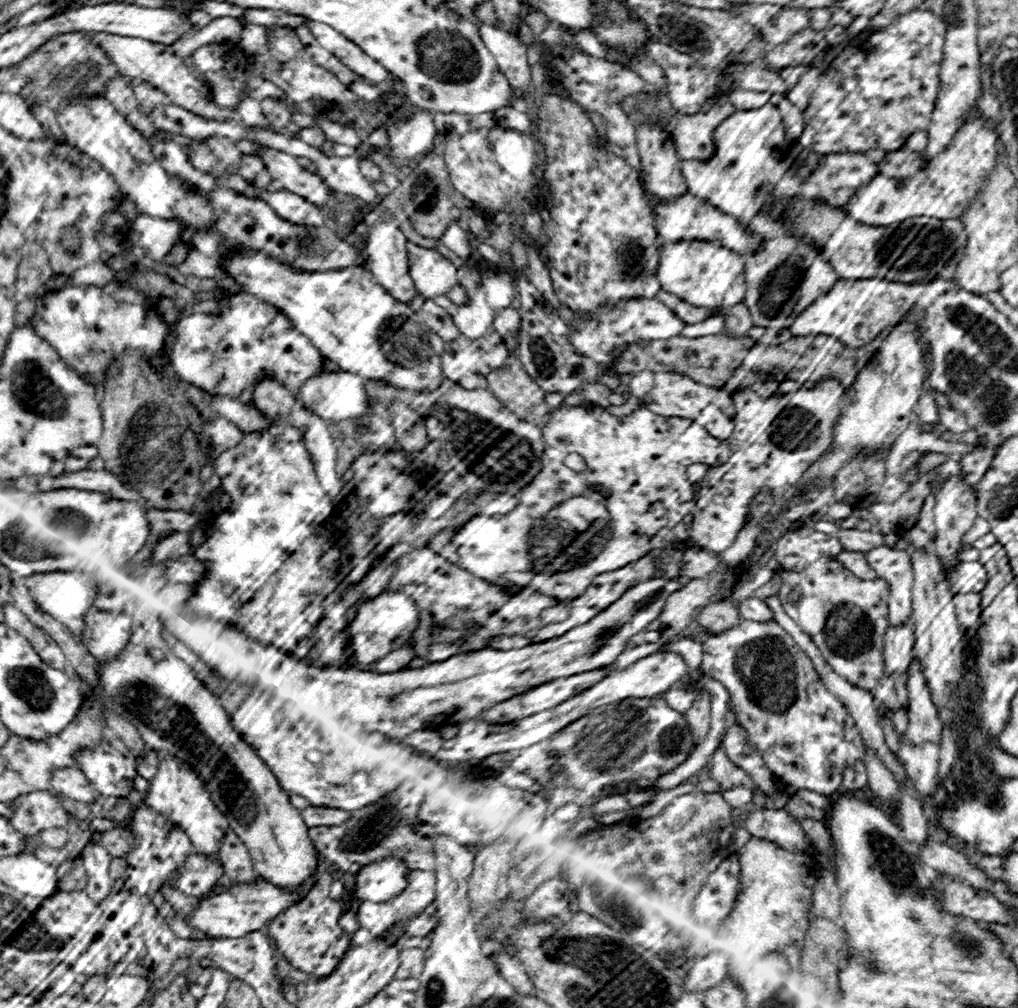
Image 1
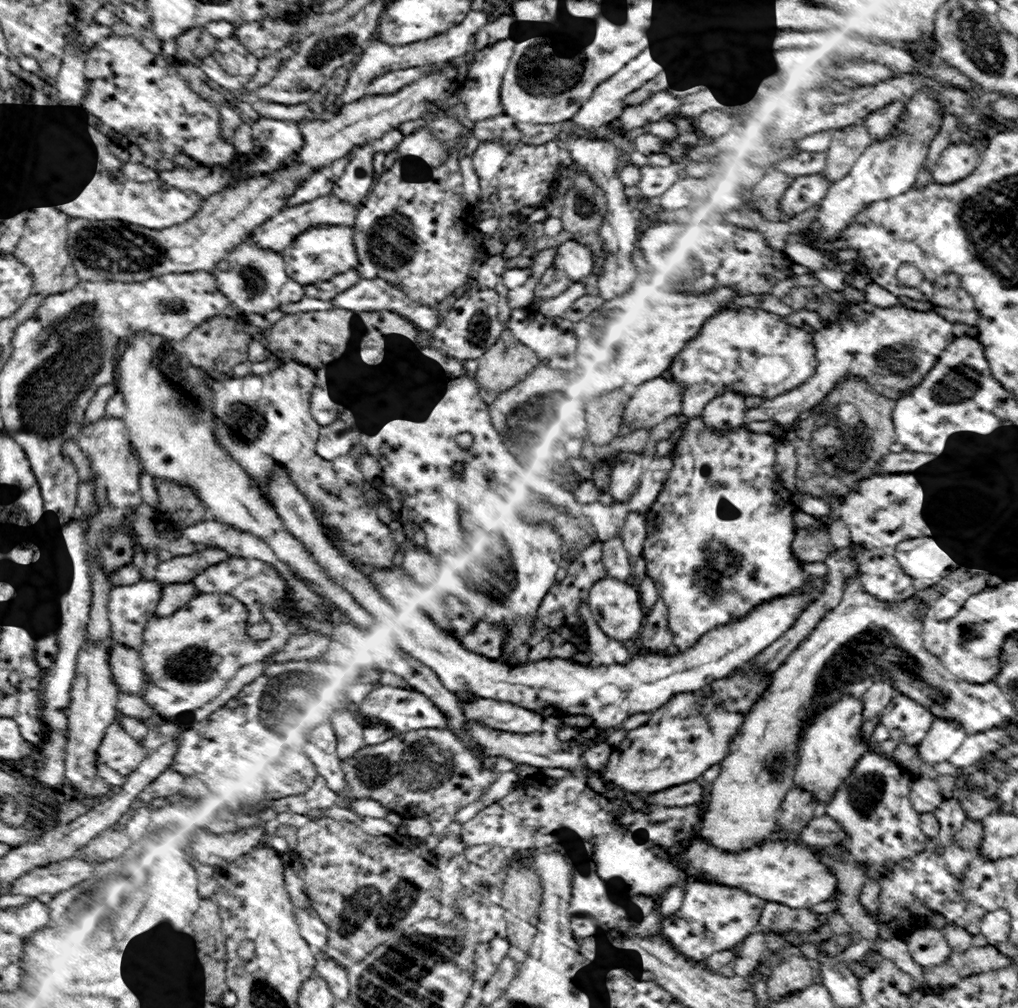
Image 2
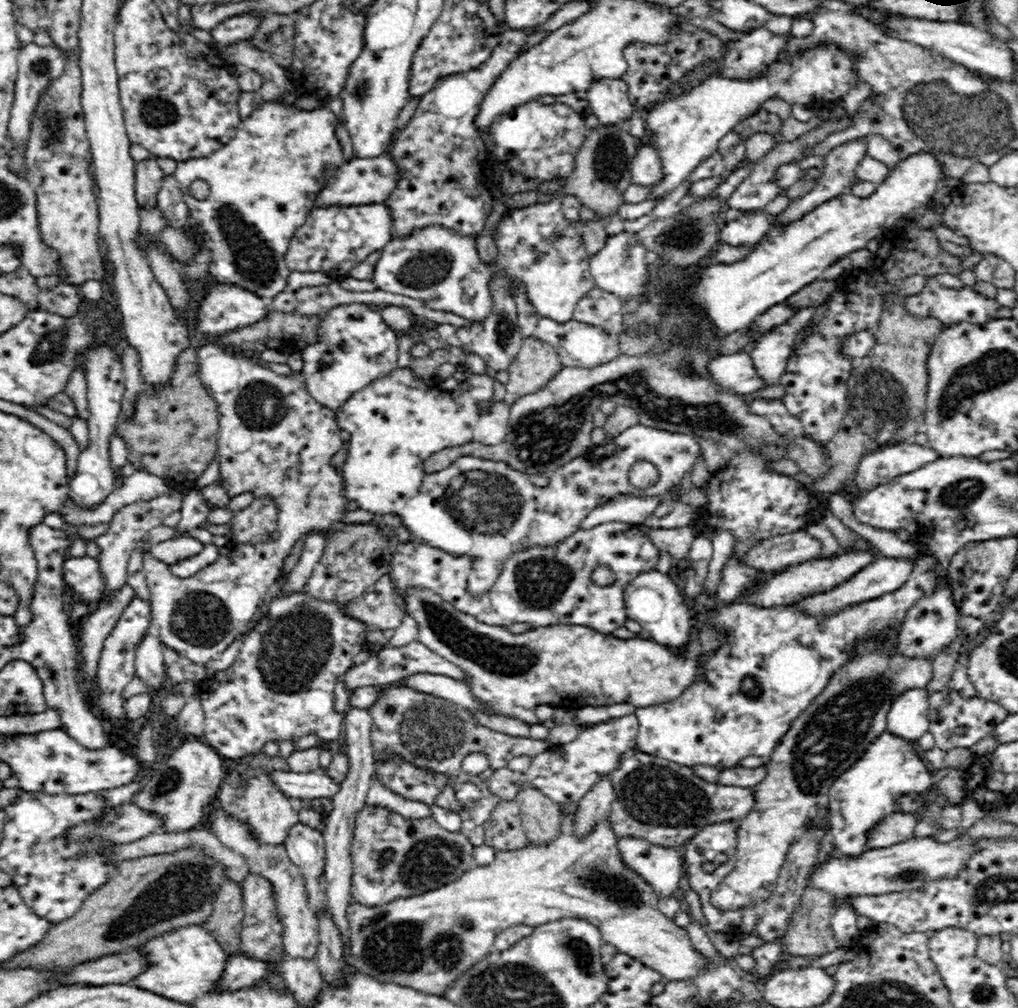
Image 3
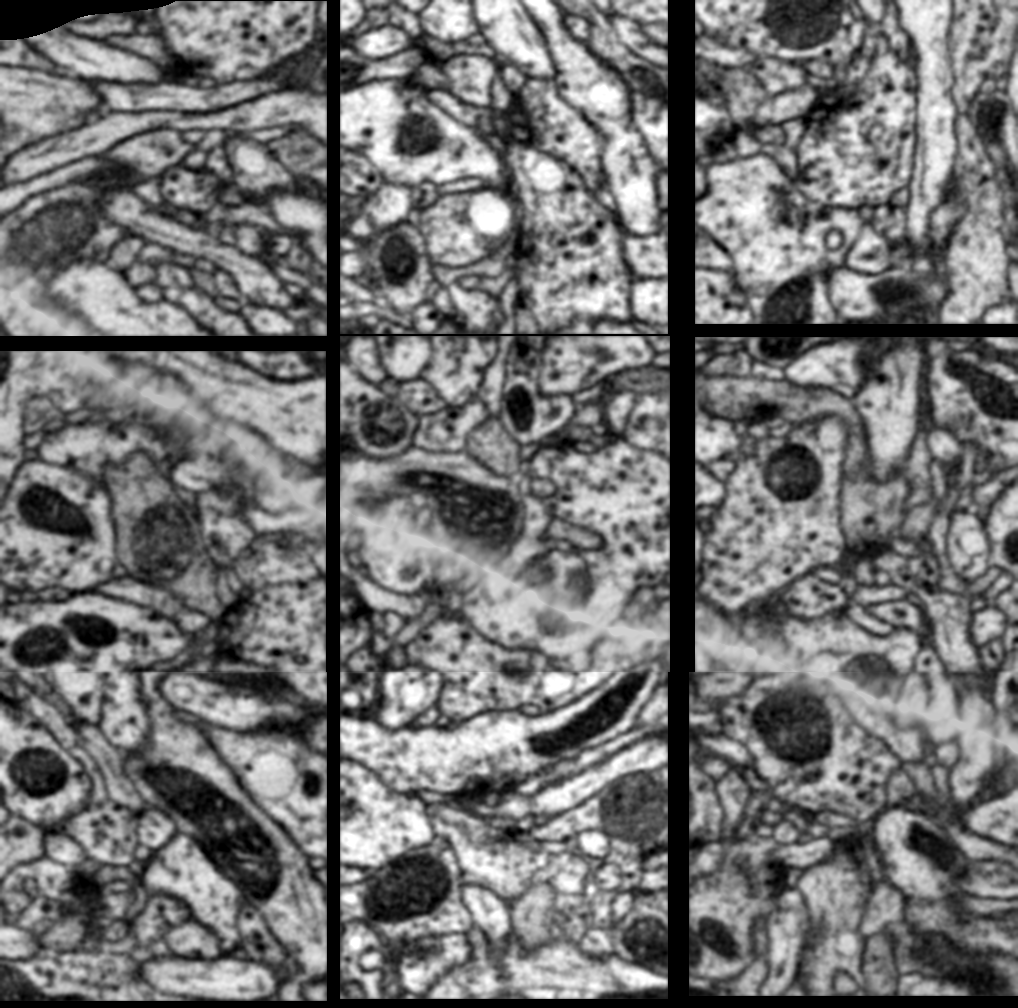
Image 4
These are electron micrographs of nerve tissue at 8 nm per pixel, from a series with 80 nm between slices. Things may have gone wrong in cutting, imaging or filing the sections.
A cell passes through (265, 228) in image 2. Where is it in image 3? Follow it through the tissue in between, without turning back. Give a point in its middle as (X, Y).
(368, 181)

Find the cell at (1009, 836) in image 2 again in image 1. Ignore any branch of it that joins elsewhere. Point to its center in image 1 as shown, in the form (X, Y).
(30, 875)

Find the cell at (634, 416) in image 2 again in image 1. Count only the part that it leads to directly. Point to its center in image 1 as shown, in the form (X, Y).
(336, 396)

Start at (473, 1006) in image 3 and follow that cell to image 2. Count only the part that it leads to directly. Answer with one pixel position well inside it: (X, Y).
(551, 994)

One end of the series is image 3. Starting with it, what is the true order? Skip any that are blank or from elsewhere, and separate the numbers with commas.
3, 4, 1, 2

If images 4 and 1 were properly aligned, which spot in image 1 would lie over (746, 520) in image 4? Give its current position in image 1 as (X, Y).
(745, 472)

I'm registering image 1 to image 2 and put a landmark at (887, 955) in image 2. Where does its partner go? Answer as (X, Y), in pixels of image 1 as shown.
(161, 992)

